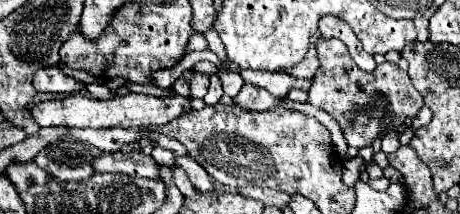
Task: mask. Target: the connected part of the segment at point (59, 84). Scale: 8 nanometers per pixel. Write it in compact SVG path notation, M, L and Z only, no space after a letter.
M59 66L41 68L39 72L35 72L33 84L35 84L37 92L61 92L61 94L79 92L85 88L83 82L77 82L77 80L65 76Z

